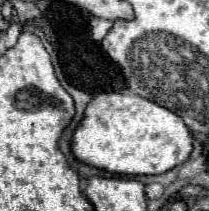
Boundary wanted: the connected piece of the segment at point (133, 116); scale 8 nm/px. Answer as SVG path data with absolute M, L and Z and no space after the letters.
M101 92L73 134L73 154L95 168L123 176L163 174L183 164L193 150L193 132L175 112L127 92Z

